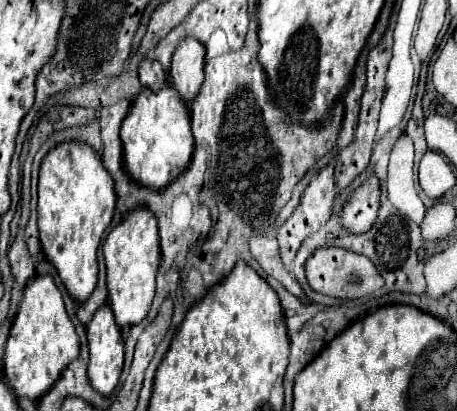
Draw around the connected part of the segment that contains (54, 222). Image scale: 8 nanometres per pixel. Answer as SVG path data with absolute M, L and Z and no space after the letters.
M62 141L54 149L48 151L40 165L38 173L38 231L40 231L40 243L42 251L48 257L48 261L58 269L58 275L62 283L66 285L68 293L76 301L86 301L98 279L98 261L96 251L98 243L106 231L106 227L112 221L116 205L116 193L114 193L114 181L106 167L102 165L100 155L82 141Z

